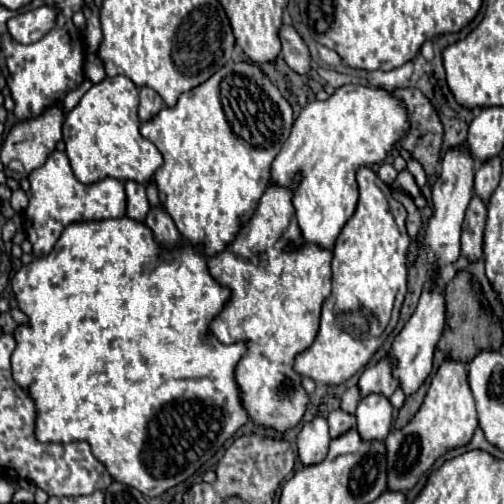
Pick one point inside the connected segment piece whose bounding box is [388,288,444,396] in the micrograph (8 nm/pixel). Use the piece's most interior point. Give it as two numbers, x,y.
412,350

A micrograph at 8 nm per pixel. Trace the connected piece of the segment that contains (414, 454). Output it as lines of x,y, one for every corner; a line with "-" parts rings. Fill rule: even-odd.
446,360
440,364
428,394
424,398
418,414
402,430
392,430
386,438
386,472
388,472
388,490
408,492
416,486
422,474
426,474
434,462
450,450
470,444
478,428
476,406
468,386
466,366
462,362

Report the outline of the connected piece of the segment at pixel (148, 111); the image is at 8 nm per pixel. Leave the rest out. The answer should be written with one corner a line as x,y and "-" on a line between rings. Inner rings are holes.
146,86
140,88
140,108
138,108
138,114
140,114
142,122
152,120
162,108
164,108
164,100
152,88
146,88

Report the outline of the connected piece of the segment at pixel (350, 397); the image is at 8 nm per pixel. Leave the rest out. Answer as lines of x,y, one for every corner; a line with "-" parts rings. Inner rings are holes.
353,386
341,396
340,407
345,412
354,415
360,400
360,392
356,386

